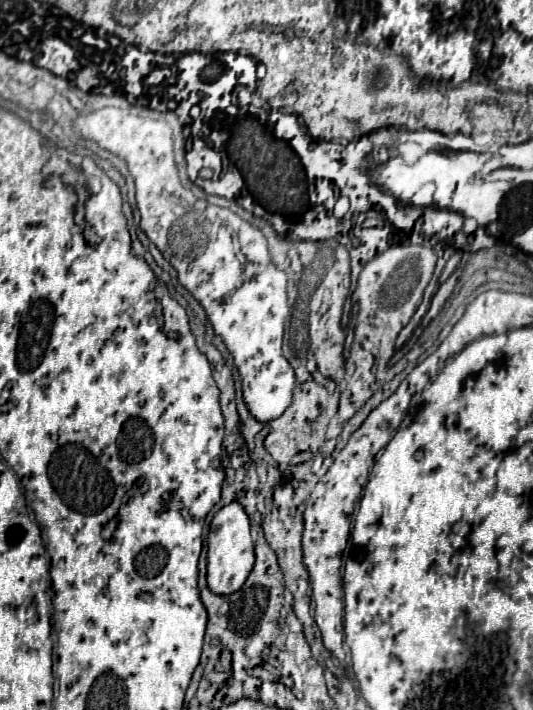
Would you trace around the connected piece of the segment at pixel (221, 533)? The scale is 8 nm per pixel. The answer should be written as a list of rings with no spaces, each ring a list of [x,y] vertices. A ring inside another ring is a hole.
[[[231,502],[231,504],[223,506],[211,522],[209,552],[207,552],[207,586],[209,586],[209,590],[219,596],[229,596],[229,594],[237,592],[245,584],[249,572],[253,570],[253,564],[255,564],[255,550],[253,550],[253,538],[249,532],[249,518],[241,504]]]

